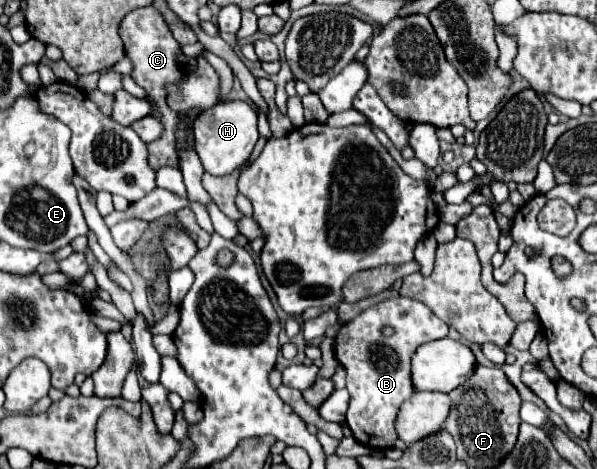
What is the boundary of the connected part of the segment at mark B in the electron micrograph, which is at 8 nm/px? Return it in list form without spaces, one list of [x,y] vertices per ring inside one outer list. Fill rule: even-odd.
[[[394,297],[380,301],[356,319],[344,323],[334,339],[334,353],[340,365],[346,369],[346,389],[334,391],[320,407],[318,413],[326,421],[348,421],[354,437],[370,449],[390,449],[398,439],[394,431],[394,419],[398,407],[408,399],[414,389],[410,383],[410,357],[418,345],[442,339],[448,335],[448,325],[438,319],[424,303]],[[384,327],[392,327],[394,333],[384,335]],[[350,393],[350,407],[348,407]]]

